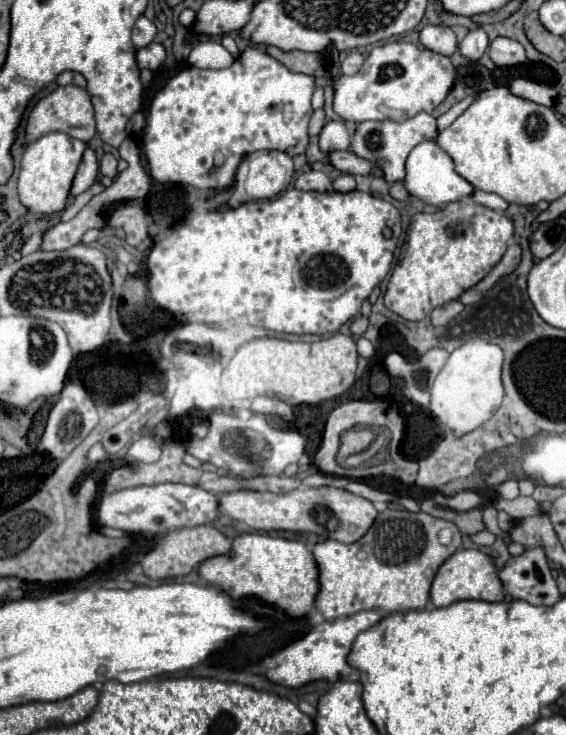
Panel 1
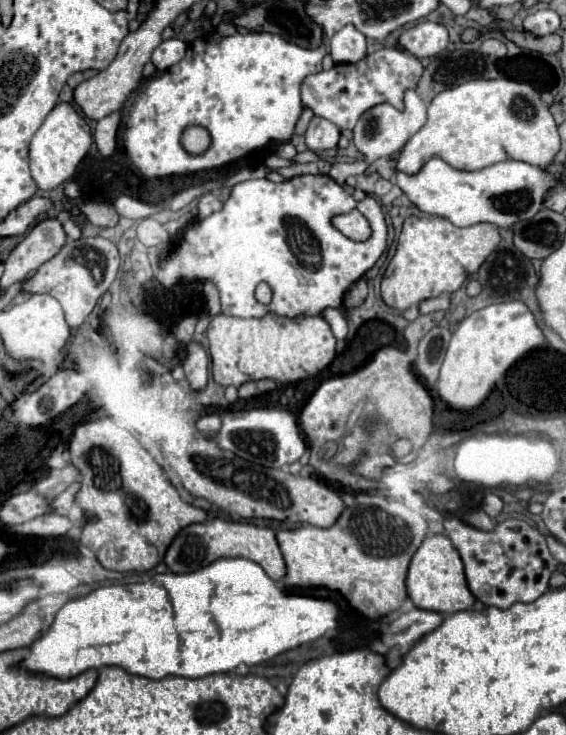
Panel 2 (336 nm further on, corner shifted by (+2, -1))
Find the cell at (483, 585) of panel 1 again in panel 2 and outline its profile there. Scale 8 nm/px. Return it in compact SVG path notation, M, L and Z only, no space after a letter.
M432 535L422 541L422 545L418 547L418 551L410 561L406 589L408 589L408 597L416 607L436 611L436 613L466 611L476 601L468 589L460 553L454 549L452 541L446 535Z

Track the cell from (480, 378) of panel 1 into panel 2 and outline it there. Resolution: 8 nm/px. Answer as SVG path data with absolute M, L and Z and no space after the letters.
M510 301L474 311L452 335L438 377L440 399L456 411L468 411L482 405L484 399L492 393L496 381L502 379L506 369L510 369L510 365L514 365L524 353L542 345L542 331L524 303Z

